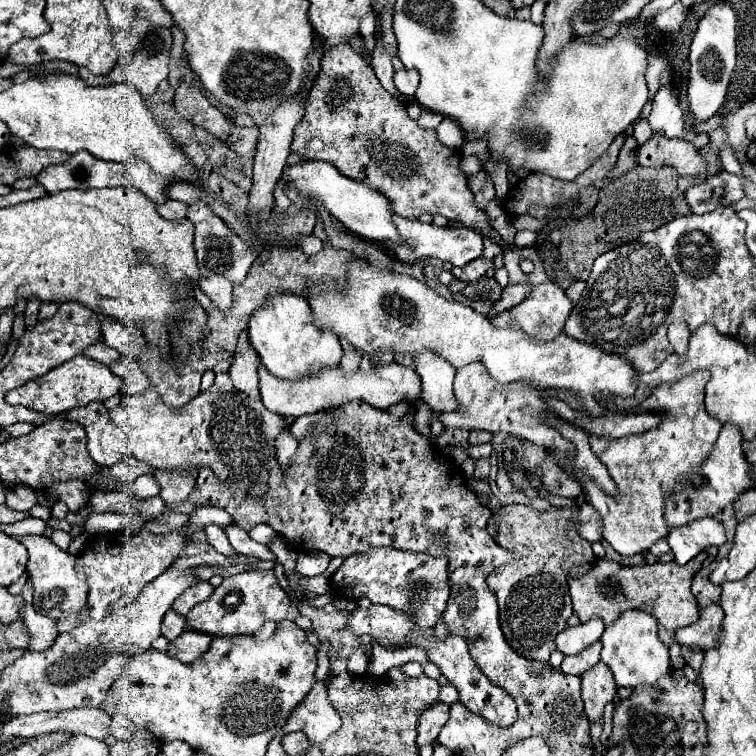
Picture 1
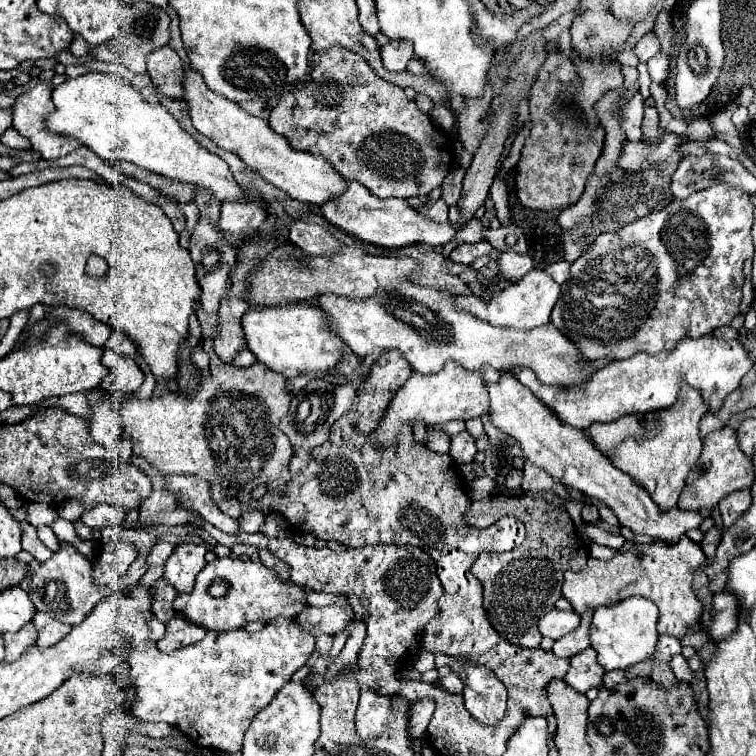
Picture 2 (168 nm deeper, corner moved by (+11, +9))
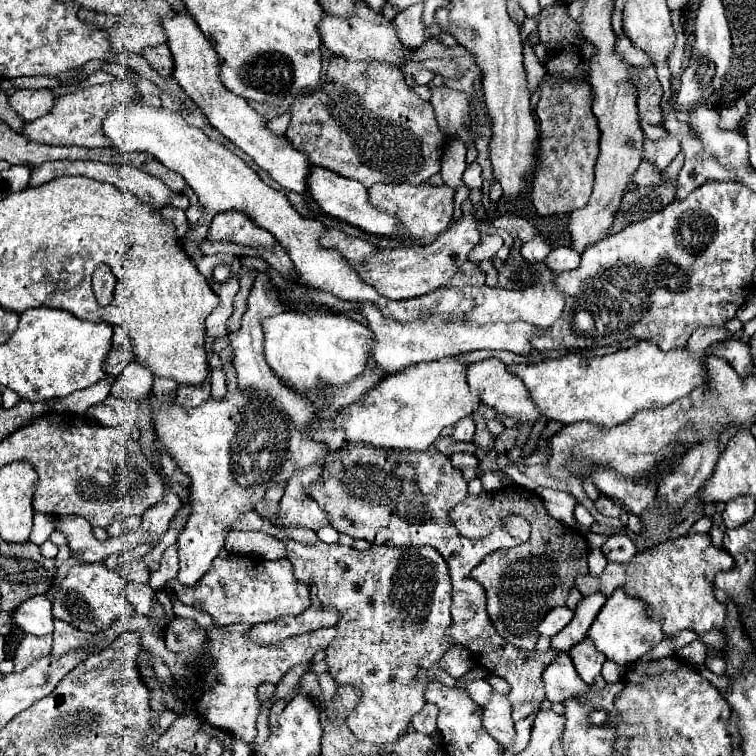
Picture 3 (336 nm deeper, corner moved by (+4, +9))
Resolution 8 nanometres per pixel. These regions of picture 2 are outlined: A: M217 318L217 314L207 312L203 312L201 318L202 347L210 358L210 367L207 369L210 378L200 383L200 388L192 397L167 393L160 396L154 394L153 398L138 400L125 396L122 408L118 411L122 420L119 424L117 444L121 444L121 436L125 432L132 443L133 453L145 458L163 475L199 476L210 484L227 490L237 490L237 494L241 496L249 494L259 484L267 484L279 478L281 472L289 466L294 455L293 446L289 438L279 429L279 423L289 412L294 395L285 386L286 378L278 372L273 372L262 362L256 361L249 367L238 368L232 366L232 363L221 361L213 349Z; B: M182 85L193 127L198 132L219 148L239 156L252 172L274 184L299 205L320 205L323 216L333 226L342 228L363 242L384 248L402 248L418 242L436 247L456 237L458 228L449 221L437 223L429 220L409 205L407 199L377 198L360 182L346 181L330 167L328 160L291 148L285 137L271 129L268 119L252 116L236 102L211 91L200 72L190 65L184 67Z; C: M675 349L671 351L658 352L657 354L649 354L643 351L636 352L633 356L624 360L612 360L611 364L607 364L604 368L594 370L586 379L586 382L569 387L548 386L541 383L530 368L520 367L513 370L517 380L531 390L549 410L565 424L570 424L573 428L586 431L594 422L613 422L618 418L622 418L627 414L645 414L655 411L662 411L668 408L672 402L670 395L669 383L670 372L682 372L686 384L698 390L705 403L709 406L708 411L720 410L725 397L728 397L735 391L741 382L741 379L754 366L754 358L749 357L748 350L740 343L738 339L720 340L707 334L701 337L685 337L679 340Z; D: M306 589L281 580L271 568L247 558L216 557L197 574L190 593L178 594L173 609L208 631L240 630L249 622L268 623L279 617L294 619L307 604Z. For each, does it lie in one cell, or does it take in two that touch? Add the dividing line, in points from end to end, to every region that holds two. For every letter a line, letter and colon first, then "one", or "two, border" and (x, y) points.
A: one
B: two, border (346, 181), (344, 188), (336, 197), (324, 201), (320, 205)
C: one
D: one

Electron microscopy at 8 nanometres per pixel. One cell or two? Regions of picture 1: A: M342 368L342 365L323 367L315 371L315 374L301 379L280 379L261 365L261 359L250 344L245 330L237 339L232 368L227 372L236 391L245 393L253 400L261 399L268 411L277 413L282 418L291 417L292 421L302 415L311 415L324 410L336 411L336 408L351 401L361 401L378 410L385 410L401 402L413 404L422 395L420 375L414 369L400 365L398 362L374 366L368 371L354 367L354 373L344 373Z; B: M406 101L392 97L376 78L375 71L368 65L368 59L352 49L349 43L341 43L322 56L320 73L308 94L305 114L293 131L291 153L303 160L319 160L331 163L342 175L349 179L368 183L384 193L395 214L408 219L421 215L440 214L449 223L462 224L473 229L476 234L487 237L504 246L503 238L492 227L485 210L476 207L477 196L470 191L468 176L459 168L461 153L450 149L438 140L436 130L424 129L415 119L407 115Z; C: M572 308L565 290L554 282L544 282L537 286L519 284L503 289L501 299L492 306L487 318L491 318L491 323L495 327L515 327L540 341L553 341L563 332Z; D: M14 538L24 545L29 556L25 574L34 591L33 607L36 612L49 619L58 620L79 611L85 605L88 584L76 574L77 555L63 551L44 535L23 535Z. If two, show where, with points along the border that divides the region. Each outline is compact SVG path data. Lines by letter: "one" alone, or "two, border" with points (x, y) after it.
A: two, border (260, 363), (257, 367), (257, 374), (258, 390), (261, 398)
B: one
C: two, border (533, 286), (520, 302), (491, 318)
D: one

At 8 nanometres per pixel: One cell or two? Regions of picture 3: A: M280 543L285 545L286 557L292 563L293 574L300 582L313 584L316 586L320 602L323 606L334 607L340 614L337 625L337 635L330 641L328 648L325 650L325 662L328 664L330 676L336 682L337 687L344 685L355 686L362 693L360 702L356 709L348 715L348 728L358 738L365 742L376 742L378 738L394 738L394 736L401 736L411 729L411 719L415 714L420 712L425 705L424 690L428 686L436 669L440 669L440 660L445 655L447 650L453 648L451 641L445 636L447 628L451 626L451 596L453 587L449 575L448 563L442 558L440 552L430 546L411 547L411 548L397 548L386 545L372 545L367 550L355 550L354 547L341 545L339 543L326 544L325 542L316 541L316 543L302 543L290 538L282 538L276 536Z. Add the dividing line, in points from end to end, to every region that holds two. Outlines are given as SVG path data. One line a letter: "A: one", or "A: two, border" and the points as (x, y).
A: one

